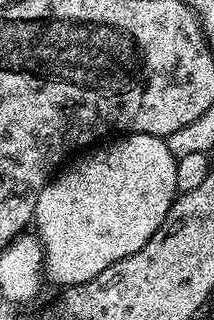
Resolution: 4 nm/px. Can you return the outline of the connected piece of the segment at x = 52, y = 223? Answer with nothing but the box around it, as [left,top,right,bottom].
[34,133,178,287]

